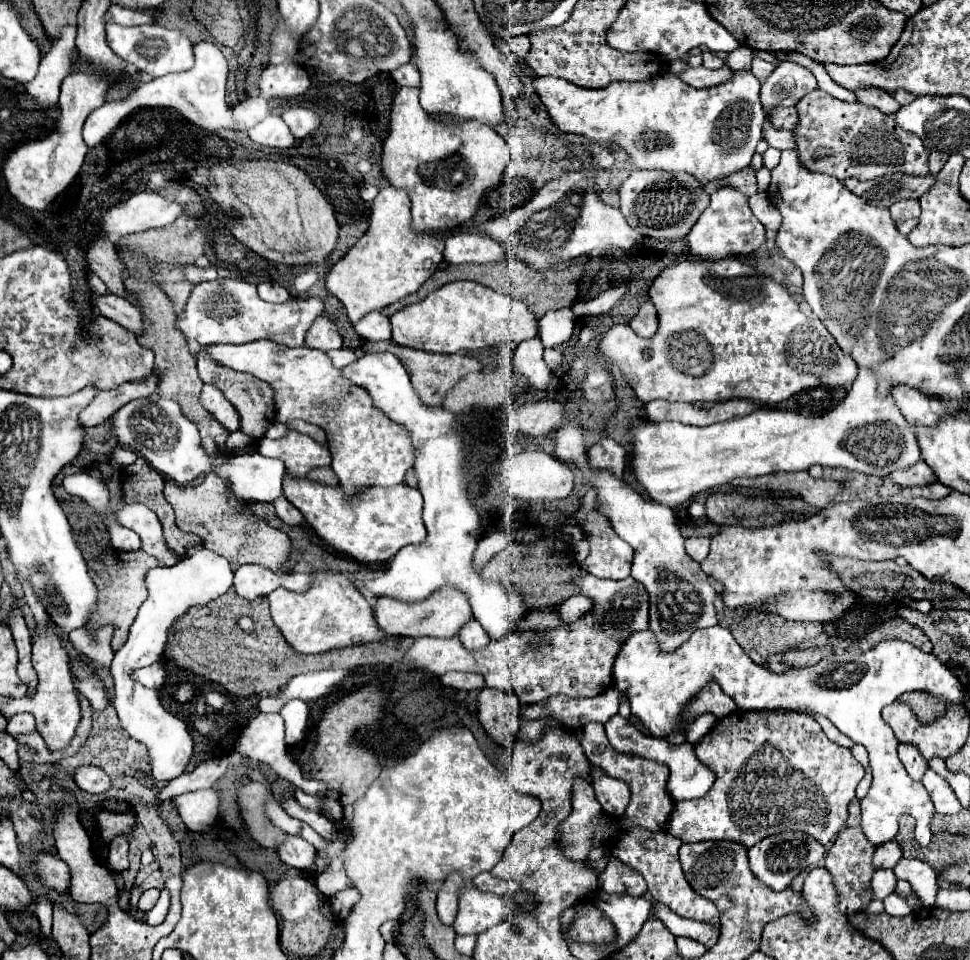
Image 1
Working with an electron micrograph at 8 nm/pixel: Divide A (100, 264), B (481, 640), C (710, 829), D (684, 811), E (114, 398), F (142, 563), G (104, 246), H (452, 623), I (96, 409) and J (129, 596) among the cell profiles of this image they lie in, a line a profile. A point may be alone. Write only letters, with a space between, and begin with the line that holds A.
A G
B
C D
E I
F J
H

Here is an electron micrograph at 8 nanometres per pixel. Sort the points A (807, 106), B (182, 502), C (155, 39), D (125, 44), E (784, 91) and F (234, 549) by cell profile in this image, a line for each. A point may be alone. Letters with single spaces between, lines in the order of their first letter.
A
B F
C D
E

